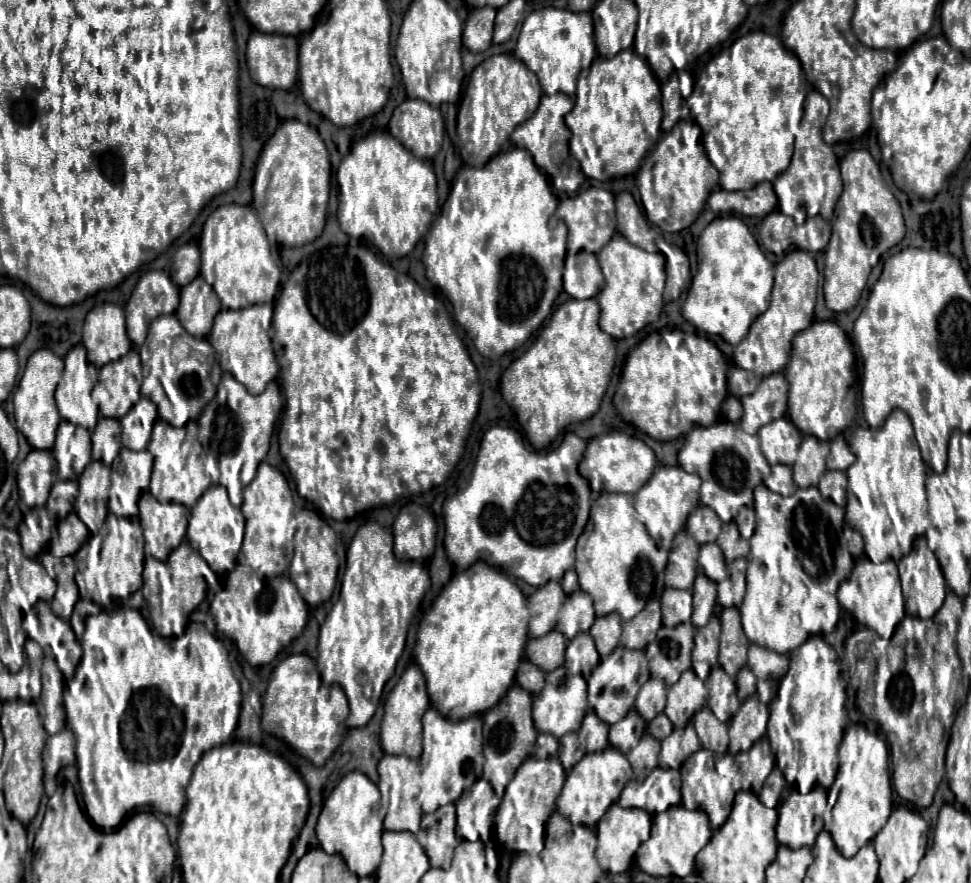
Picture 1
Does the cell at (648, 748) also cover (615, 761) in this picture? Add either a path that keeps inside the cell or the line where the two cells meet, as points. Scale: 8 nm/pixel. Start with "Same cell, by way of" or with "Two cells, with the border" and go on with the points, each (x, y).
Two cells, with the border (627, 755), (628, 762), (630, 762), (630, 764), (632, 765), (634, 778)

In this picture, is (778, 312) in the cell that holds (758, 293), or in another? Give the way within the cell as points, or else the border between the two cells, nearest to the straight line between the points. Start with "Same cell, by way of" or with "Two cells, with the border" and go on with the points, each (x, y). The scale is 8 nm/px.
Two cells, with the border (740, 342), (747, 336), (752, 322), (769, 308), (774, 283), (774, 264)

